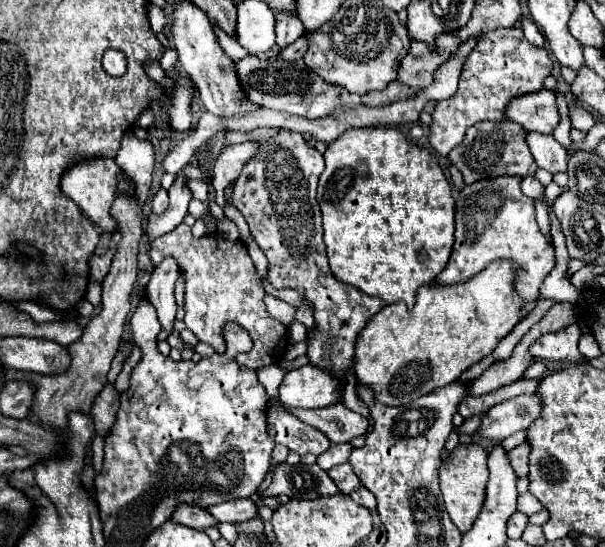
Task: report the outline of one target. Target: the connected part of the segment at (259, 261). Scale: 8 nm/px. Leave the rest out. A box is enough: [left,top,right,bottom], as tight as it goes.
[242,237,268,279]

